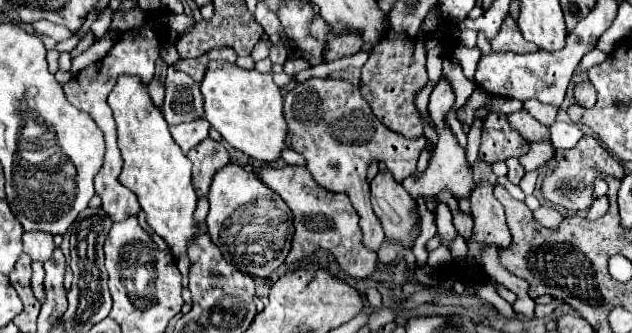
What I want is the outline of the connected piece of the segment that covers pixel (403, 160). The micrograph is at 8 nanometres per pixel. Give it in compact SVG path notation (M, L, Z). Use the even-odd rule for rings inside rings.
M308 78L306 82L296 84L286 94L284 116L290 128L290 148L306 158L306 168L322 188L350 196L360 216L364 244L376 252L382 246L384 230L368 202L368 166L372 160L378 160L389 166L387 168L395 180L402 182L416 170L418 156L426 144L424 136L418 140L408 140L396 132L390 132L374 116L372 108L356 86L334 78Z

